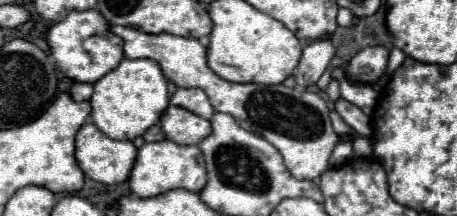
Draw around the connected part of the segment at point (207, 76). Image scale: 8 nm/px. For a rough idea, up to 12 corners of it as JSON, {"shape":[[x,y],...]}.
{"shape":[[112,26],[124,56],[266,138],[298,180],[316,180],[340,136],[322,96],[234,84],[196,38]]}

